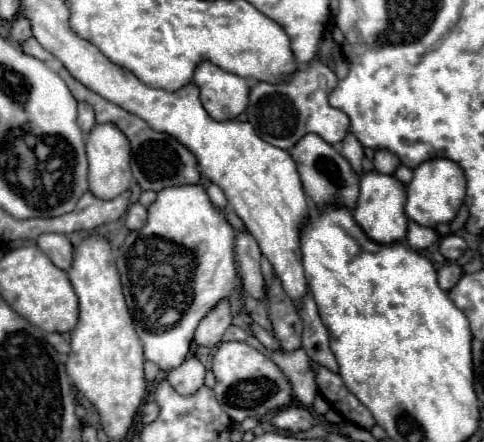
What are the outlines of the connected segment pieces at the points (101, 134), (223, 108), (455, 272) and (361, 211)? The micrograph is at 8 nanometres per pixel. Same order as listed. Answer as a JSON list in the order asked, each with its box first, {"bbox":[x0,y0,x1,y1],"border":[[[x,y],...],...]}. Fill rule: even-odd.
[{"bbox":[87,124,131,200],"border":[[[97,124],[87,136],[87,158],[89,158],[89,192],[101,200],[113,200],[127,192],[131,168],[129,168],[129,140],[113,124]]]},{"bbox":[193,62,249,120],"border":[[[201,62],[197,66],[193,84],[199,88],[203,108],[213,120],[233,120],[247,108],[249,82],[211,62]]]},{"bbox":[437,262,463,290],"border":[[[447,262],[445,266],[441,266],[437,270],[437,276],[439,276],[439,286],[443,290],[451,290],[459,282],[459,278],[463,276],[463,268],[455,262]]]},{"bbox":[353,170,409,244],"border":[[[375,170],[361,176],[361,194],[359,194],[357,208],[353,210],[353,218],[363,228],[363,232],[367,232],[367,236],[371,236],[371,240],[379,240],[379,244],[395,244],[395,240],[405,240],[409,218],[407,218],[403,206],[405,206],[405,186],[399,180],[395,180],[393,176],[379,174]]]}]

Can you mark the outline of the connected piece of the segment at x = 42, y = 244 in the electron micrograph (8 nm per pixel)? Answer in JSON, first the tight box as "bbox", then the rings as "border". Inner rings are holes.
{"bbox":[37,234,75,272],"border":[[[41,234],[37,240],[37,246],[63,272],[67,272],[67,268],[71,268],[71,260],[75,256],[75,250],[73,250],[71,242],[67,240],[67,236],[63,236],[63,234]]]}

